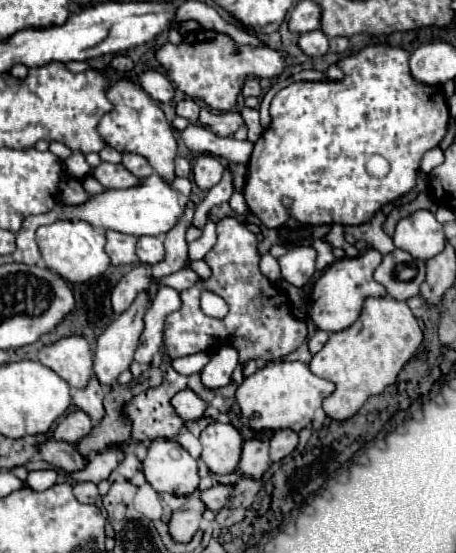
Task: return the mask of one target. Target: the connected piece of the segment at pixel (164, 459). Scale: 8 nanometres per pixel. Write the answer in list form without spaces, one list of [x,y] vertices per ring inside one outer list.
[[[154,440],[142,464],[146,480],[160,494],[186,496],[198,488],[196,460],[174,440]]]

